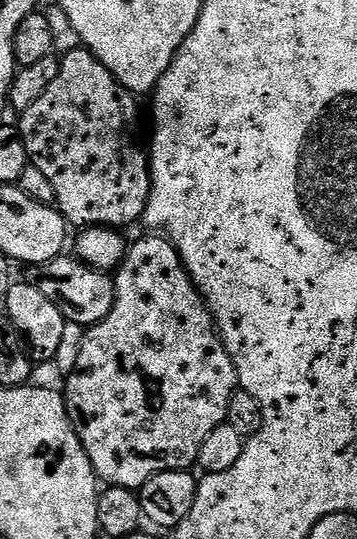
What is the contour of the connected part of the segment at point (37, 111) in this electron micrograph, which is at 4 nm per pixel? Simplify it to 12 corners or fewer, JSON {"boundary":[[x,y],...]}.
{"boundary":[[68,51],[19,116],[73,228],[139,224],[137,96]]}

